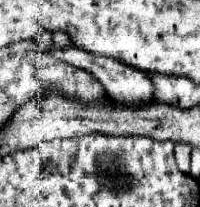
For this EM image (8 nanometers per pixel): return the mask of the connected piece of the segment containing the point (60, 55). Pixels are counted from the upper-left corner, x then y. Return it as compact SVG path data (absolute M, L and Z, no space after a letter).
M52 46L48 50L48 54L58 62L72 64L72 66L82 68L88 74L92 74L104 86L108 96L120 104L142 104L142 102L152 102L152 98L154 98L154 86L146 78L146 74L136 68L128 68L126 64L120 64L120 60L112 60L108 56L88 56L88 52L80 52L80 48L76 48L76 46L68 46L68 48Z

